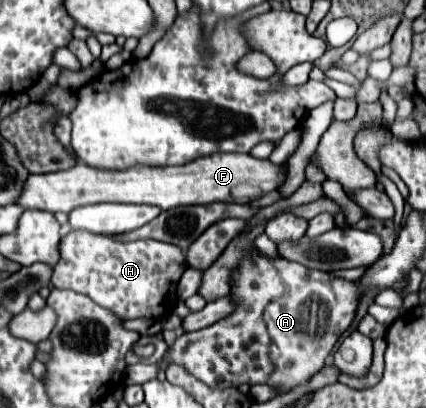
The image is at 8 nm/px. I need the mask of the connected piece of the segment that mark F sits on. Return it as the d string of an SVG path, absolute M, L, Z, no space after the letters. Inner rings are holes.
M213 153L209 157L199 157L191 163L177 165L177 167L131 167L125 171L103 171L89 167L85 163L77 163L77 167L71 167L69 171L55 171L55 173L41 173L41 175L29 175L25 181L25 191L21 191L21 199L17 199L17 205L25 209L41 209L49 213L69 213L73 207L83 205L95 205L95 203L145 203L145 205L157 205L161 209L173 209L179 205L209 205L215 201L223 203L251 203L253 199L267 195L281 187L287 179L287 167L275 165L269 159L257 159L247 153Z

